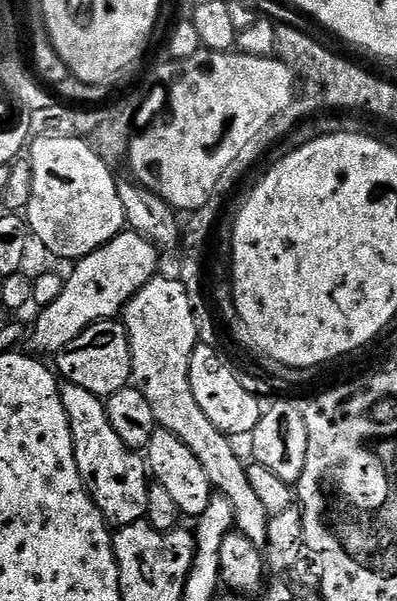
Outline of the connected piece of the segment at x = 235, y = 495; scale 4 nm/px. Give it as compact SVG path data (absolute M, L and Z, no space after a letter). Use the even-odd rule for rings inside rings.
M154 277L143 289L139 289L132 297L123 312L123 322L125 331L129 334L129 344L131 345L131 365L133 366L132 382L147 397L151 404L151 409L155 412L155 421L162 431L175 433L185 445L199 457L199 463L207 472L207 479L210 488L216 494L227 497L231 501L231 509L235 509L235 527L242 531L255 545L264 548L269 541L269 520L271 518L267 509L263 509L259 497L247 477L246 460L241 460L237 456L237 451L233 448L234 440L230 436L223 434L217 426L199 409L199 401L195 401L195 393L191 391L191 353L197 348L199 336L197 334L197 319L191 297L187 289L182 285L180 278L161 279Z

